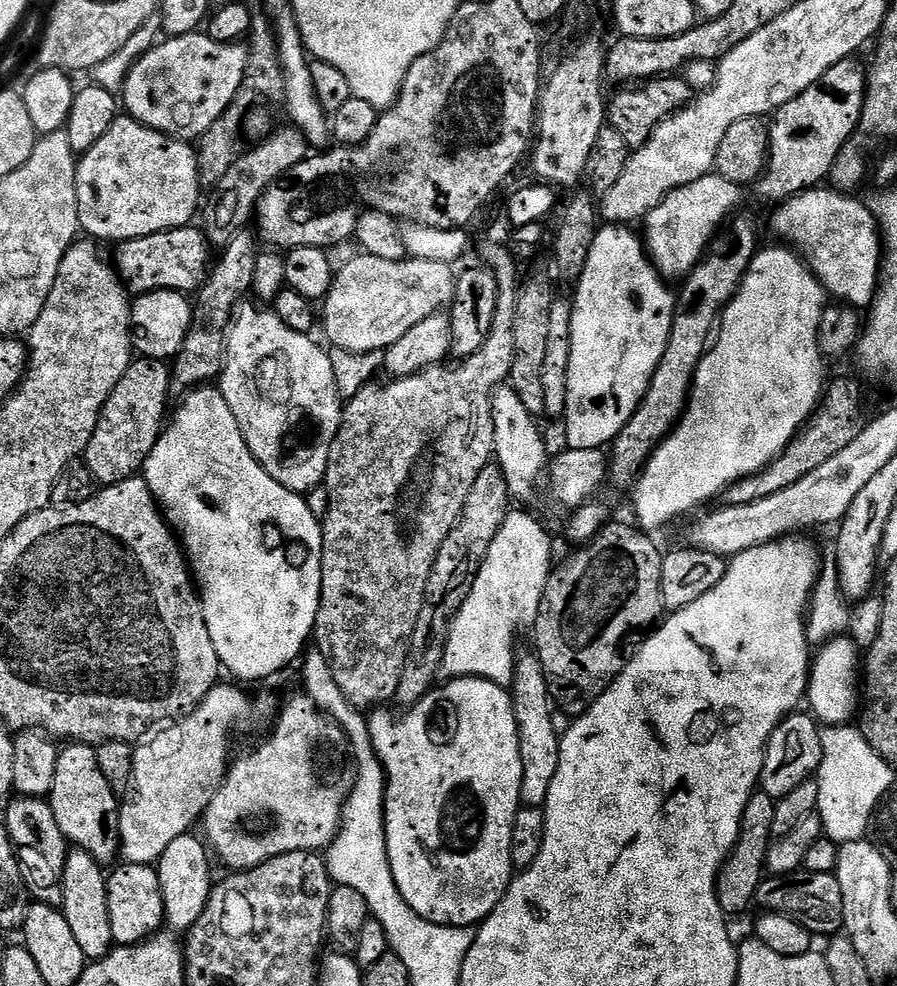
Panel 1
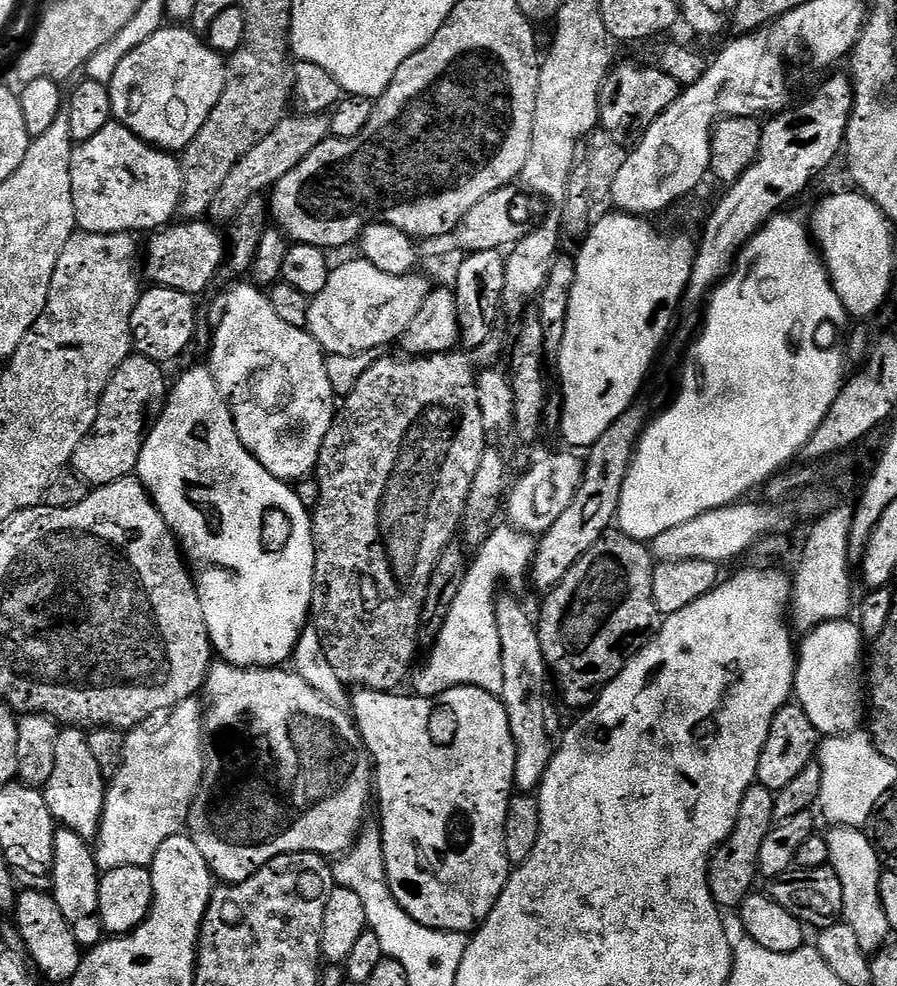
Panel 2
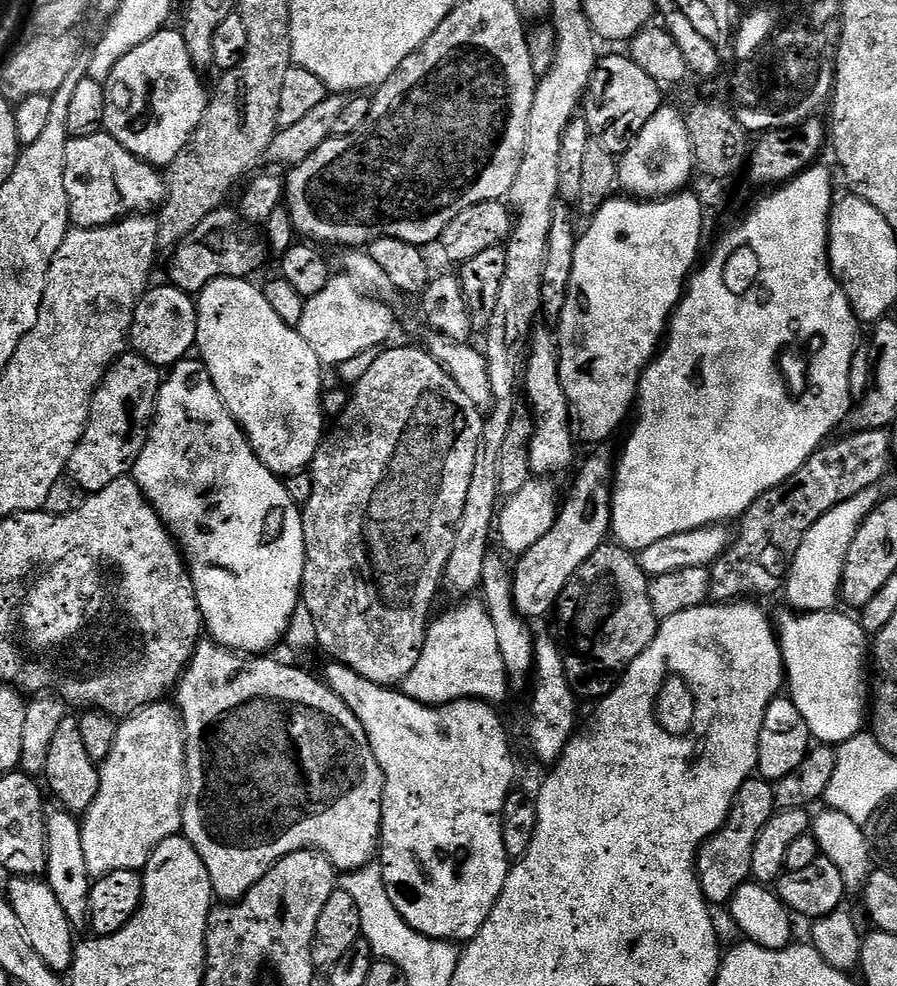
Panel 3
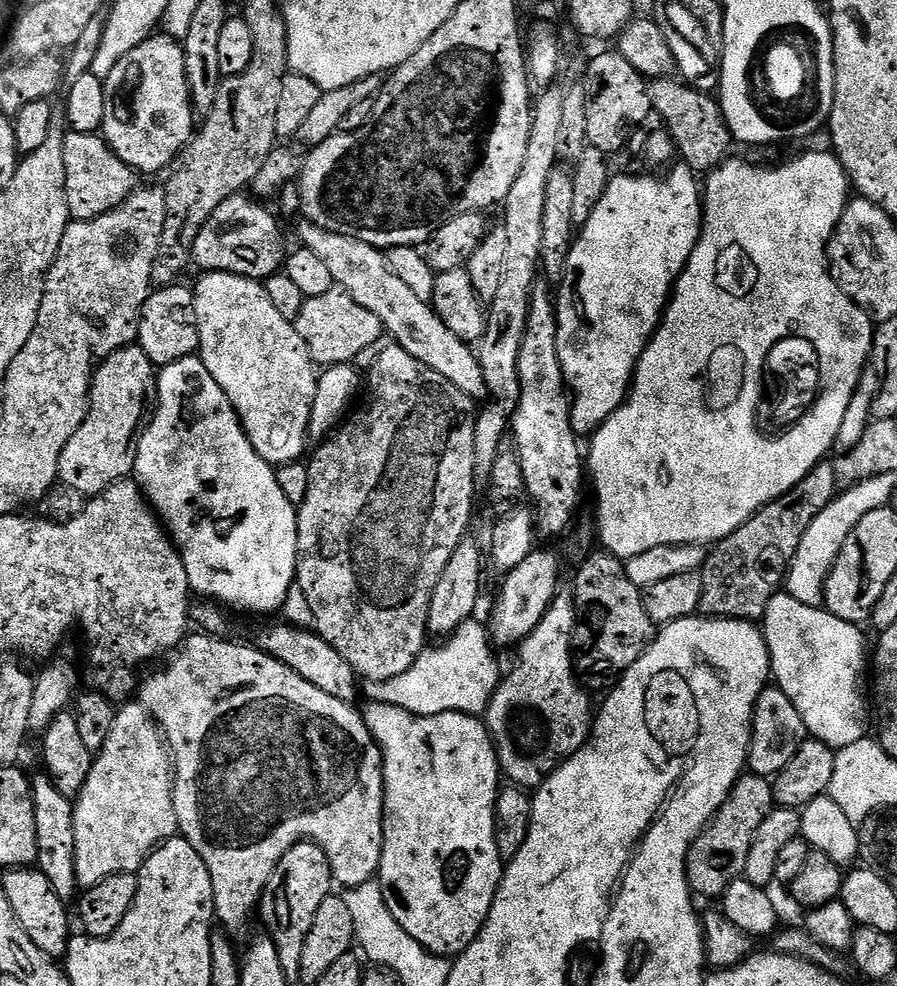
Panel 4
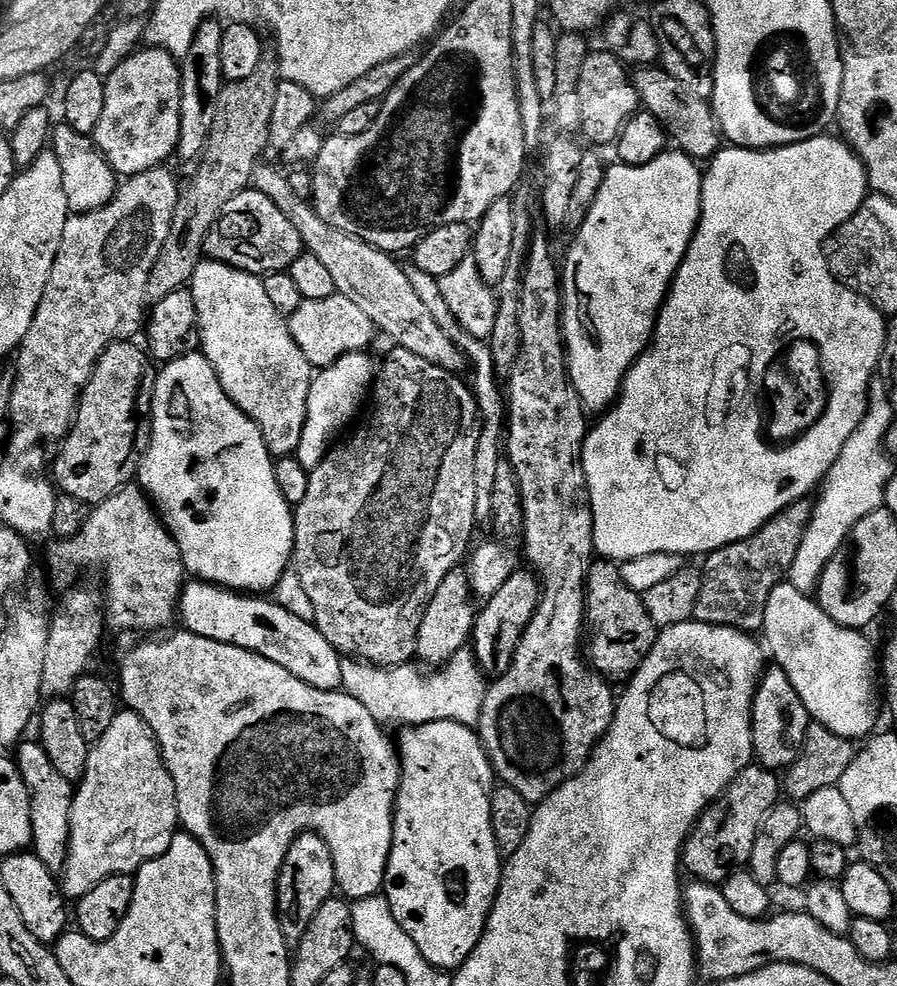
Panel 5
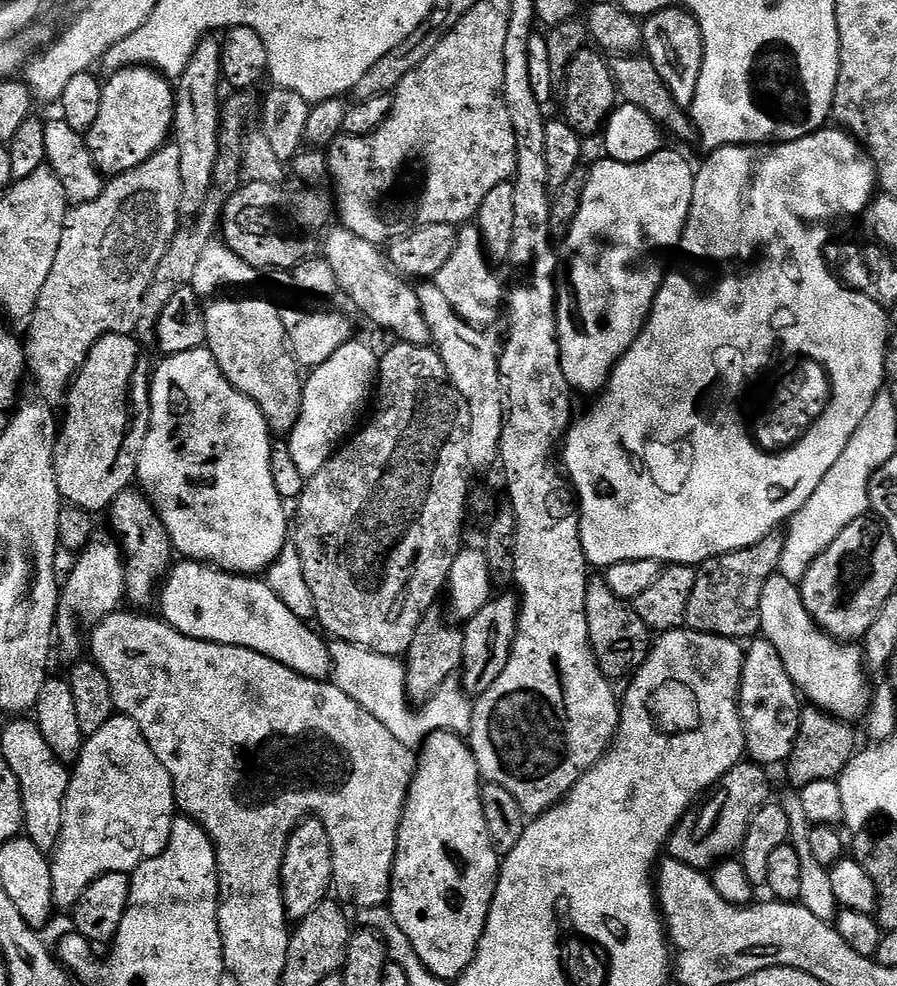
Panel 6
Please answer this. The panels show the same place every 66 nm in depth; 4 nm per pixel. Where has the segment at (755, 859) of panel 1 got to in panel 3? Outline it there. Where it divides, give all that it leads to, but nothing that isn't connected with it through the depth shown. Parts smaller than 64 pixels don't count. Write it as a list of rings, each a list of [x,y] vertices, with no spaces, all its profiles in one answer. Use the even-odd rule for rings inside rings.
[[[753,778],[738,790],[726,822],[703,844],[696,857],[696,873],[709,905],[727,905],[742,885],[752,880],[754,842],[758,842],[758,834],[762,834],[776,811],[776,790],[769,781]]]

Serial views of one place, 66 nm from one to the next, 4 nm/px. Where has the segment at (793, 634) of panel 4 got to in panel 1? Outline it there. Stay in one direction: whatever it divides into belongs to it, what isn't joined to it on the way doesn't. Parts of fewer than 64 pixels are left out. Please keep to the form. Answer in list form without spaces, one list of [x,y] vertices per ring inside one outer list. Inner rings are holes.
[[[847,635],[838,636],[834,640],[828,641],[815,653],[814,659],[810,664],[808,674],[808,691],[806,693],[806,704],[809,704],[811,715],[815,717],[821,725],[824,726],[844,726],[849,723],[848,720],[857,715],[858,701],[862,696],[862,652],[856,647],[851,638]]]

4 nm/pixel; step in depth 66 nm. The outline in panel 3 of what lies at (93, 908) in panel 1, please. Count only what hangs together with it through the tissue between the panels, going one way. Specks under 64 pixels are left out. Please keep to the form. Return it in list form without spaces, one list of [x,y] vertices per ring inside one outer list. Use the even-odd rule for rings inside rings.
[[[52,802],[47,805],[44,813],[44,825],[48,843],[46,882],[50,890],[54,890],[54,898],[58,898],[73,929],[87,929],[89,927],[90,890],[94,877],[90,874],[90,870],[86,870],[86,854],[82,850],[82,834],[80,833],[81,821],[77,813],[71,812],[69,808],[63,808],[59,802]]]

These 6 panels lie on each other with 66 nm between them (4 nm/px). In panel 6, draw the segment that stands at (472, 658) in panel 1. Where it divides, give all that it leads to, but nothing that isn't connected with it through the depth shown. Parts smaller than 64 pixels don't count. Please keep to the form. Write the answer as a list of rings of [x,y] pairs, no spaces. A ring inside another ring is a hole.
[[[336,640],[331,649],[331,683],[354,698],[354,702],[361,704],[367,712],[374,714],[374,718],[378,718],[378,722],[382,722],[382,726],[386,726],[386,730],[390,730],[390,734],[394,734],[394,738],[398,738],[398,742],[406,747],[419,749],[433,732],[460,734],[471,729],[474,704],[455,679],[447,680],[426,703],[415,708],[408,699],[405,687],[408,670],[403,659],[370,652],[345,640]]]

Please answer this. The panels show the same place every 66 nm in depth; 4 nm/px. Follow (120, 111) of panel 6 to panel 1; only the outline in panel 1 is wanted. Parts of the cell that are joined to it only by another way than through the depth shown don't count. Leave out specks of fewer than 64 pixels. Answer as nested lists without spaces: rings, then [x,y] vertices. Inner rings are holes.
[[[204,30],[168,36],[133,62],[122,91],[123,111],[148,128],[195,141],[236,101],[247,65],[247,43],[223,44]]]

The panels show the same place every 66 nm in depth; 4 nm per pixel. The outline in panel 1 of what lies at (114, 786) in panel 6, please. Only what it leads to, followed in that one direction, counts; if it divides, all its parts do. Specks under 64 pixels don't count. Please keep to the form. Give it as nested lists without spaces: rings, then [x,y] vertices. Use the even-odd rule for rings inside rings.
[[[217,683],[199,706],[183,718],[177,719],[171,726],[165,727],[168,728],[165,732],[157,731],[153,740],[145,739],[135,745],[132,753],[132,784],[134,789],[136,788],[136,796],[123,797],[120,805],[120,856],[127,863],[155,865],[160,856],[166,854],[166,846],[170,846],[174,838],[187,836],[195,829],[192,828],[195,824],[197,827],[212,800],[212,795],[220,789],[220,783],[228,773],[228,739],[231,738],[232,731],[239,724],[254,723],[256,710],[264,716],[273,715],[272,702],[268,697],[262,697],[260,705],[256,708],[255,702],[242,689],[235,688],[240,686],[224,683]]]

